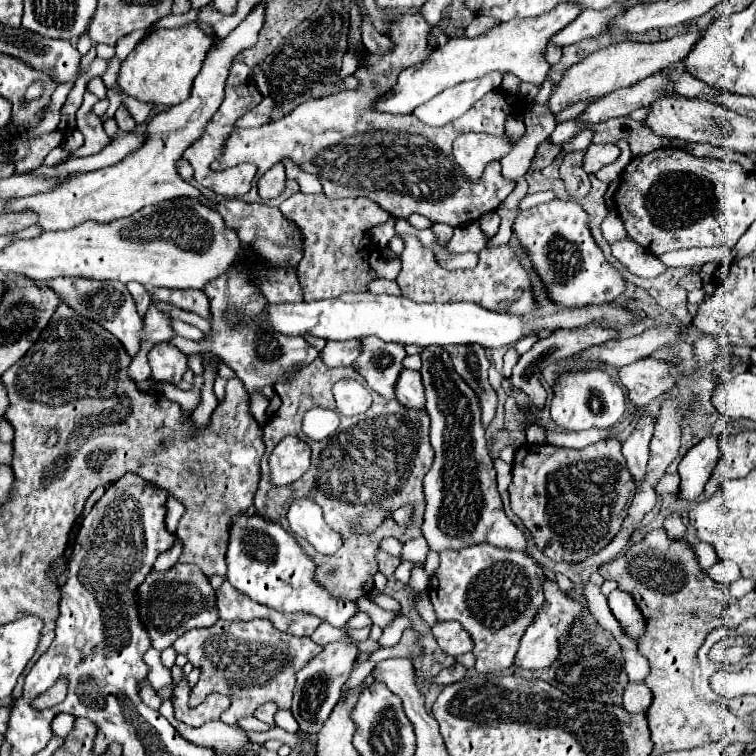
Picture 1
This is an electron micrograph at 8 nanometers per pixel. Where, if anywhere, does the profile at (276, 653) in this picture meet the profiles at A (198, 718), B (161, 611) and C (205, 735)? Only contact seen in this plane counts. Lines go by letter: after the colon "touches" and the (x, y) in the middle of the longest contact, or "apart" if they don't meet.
A: touches (204, 700)
B: touches (193, 629)
C: touches (228, 723)

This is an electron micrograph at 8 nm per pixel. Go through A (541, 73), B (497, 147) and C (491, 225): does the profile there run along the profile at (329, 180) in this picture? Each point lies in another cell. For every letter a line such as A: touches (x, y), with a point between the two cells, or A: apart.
A: touches (394, 85)
B: touches (458, 162)
C: touches (486, 213)

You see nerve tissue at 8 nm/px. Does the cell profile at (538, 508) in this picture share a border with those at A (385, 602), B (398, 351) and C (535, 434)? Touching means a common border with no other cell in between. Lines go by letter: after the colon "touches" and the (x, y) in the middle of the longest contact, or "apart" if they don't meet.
A: apart
B: apart
C: touches (537, 443)

